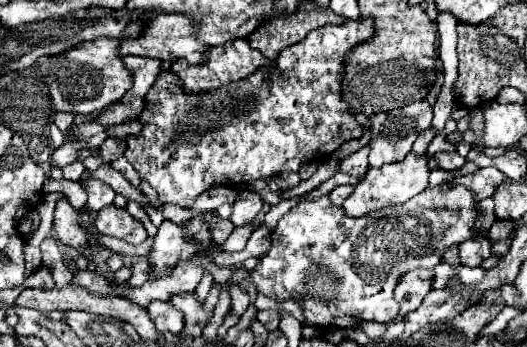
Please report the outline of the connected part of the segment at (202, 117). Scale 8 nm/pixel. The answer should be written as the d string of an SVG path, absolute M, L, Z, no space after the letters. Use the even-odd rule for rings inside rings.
M365 17L361 21L347 21L341 25L325 25L319 27L315 31L311 31L303 41L283 49L279 53L279 57L275 59L279 67L267 67L267 69L259 69L253 75L249 75L243 81L237 83L229 83L227 87L221 87L217 91L209 91L209 93L185 93L181 91L181 83L177 83L177 77L171 71L163 71L157 81L153 83L153 87L149 89L147 95L147 109L145 113L139 117L139 121L145 123L145 129L141 131L141 135L137 137L127 137L127 151L125 157L127 161L135 167L135 171L141 175L141 179L149 181L149 185L153 185L153 189L159 193L159 197L163 199L163 203L179 203L183 207L191 207L195 203L195 197L199 193L203 193L205 189L213 187L213 185L225 185L225 183L249 183L251 179L263 179L263 177L273 177L279 175L283 171L297 171L303 163L309 161L321 161L323 157L331 155L337 147L341 147L345 141L351 139L359 139L363 135L363 127L355 121L355 113L349 107L349 103L343 101L341 97L341 81L343 81L343 67L345 67L345 57L351 51L351 47L357 47L369 39L373 39L375 35L375 21L373 17Z

